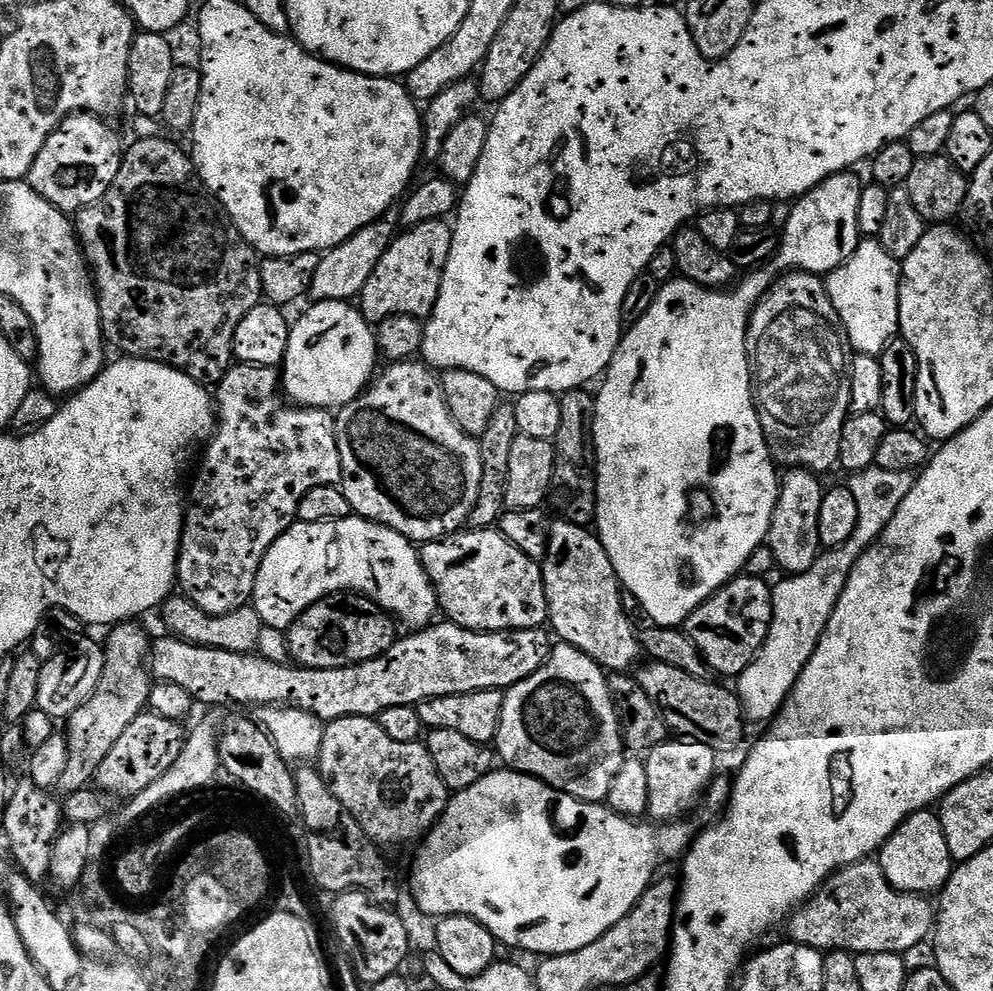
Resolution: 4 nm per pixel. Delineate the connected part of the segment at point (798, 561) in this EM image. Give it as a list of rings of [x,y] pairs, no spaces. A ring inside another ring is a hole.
[[[796,470],[783,473],[780,482],[780,496],[776,500],[774,518],[770,522],[766,548],[772,551],[781,573],[795,574],[810,570],[820,557],[822,547],[819,538],[819,516],[826,493],[820,485],[821,477],[816,474],[801,474]]]

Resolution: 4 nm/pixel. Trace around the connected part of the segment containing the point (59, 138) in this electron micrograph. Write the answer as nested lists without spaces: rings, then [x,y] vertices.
[[[81,112],[68,116],[52,131],[42,146],[26,182],[32,191],[65,214],[96,204],[117,183],[122,157],[122,143],[107,119]]]

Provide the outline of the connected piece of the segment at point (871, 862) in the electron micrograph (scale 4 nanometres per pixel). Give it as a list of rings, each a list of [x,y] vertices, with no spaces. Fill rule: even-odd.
[[[875,859],[860,860],[832,873],[827,881],[820,885],[787,921],[786,929],[793,941],[802,946],[810,946],[821,950],[835,950],[838,952],[851,952],[859,954],[869,952],[899,952],[908,954],[908,951],[919,949],[924,940],[934,932],[934,904],[927,895],[917,894],[907,890],[895,888],[888,881],[888,876],[876,865]]]

